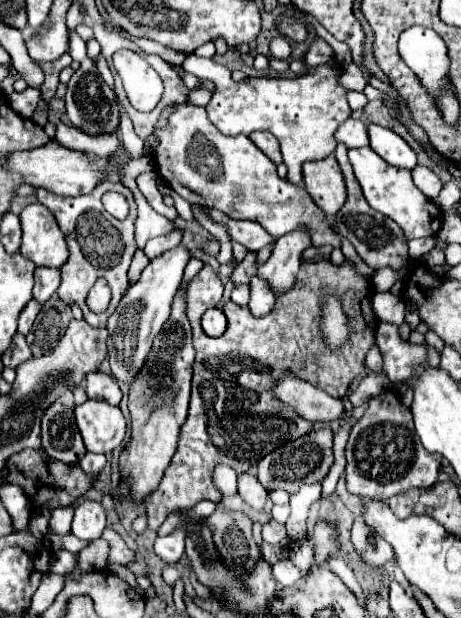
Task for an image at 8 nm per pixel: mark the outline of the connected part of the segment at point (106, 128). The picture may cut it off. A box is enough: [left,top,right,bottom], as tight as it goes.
[67,32,119,136]

